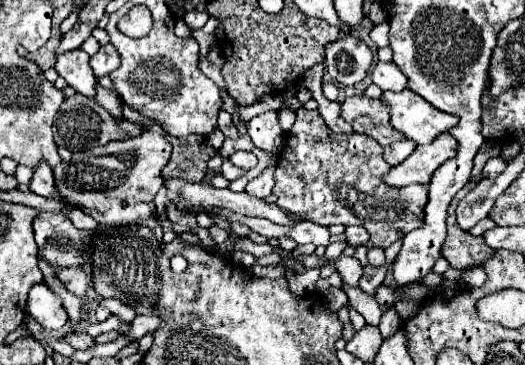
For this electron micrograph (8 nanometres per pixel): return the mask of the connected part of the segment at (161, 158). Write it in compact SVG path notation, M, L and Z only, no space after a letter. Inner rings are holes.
M124 108L124 116L132 122L142 122L146 126L144 136L132 140L120 140L106 146L92 148L88 152L76 152L72 160L60 162L52 168L54 184L60 198L84 214L90 214L102 226L124 226L124 224L148 224L154 220L152 198L162 186L160 172L166 166L172 146L162 136L162 128L140 120L136 112Z

